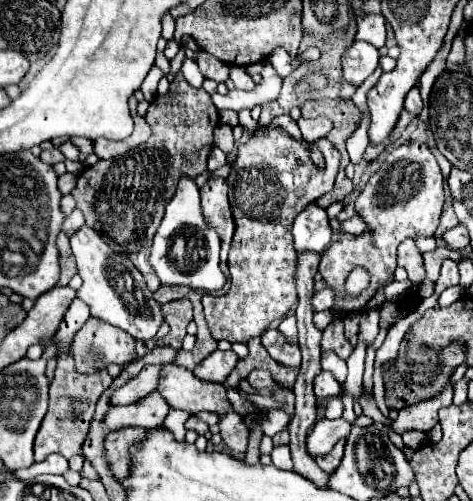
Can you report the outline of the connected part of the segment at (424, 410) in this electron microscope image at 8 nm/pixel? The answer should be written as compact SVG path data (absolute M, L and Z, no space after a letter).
M448 385L438 397L404 407L398 411L396 421L390 423L390 429L398 435L404 435L406 431L424 431L428 433L438 423L438 411L442 407L448 407L452 403L452 387Z

